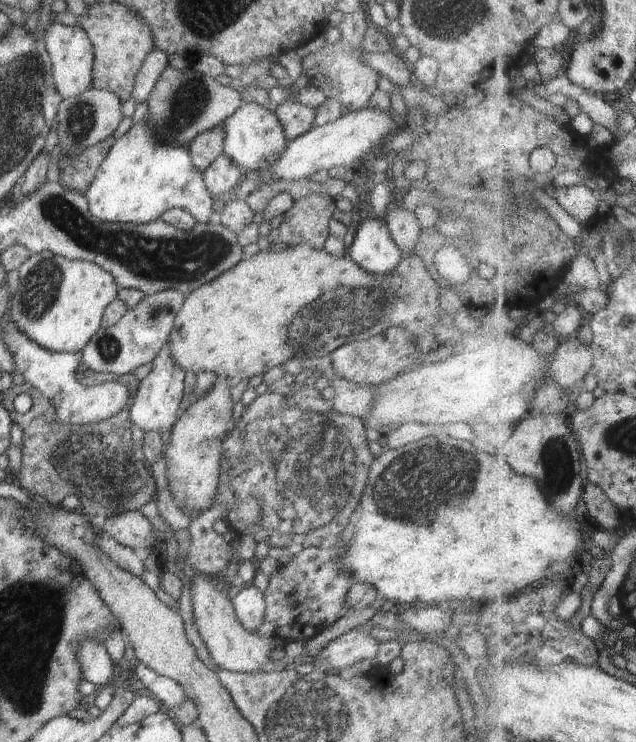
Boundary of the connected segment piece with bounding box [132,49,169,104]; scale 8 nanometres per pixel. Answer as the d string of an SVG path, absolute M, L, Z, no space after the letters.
M153 49L142 64L140 71L136 74L135 86L132 96L137 103L147 103L160 74L169 66L169 61L164 52Z

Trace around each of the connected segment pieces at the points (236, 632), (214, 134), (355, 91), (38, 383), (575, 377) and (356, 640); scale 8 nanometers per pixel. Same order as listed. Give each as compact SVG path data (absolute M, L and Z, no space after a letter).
M195 572L192 578L189 578L192 595L189 595L184 603L192 609L196 630L202 642L208 647L212 661L217 667L230 672L240 672L240 674L262 672L268 661L272 660L270 657L272 651L285 644L274 636L258 636L252 630L244 628L226 594L216 588L212 579L211 576Z
M220 125L196 136L196 139L189 144L188 152L192 164L198 168L198 171L204 172L216 158L223 154L223 149L224 128Z
M358 8L356 12L345 15L344 20L338 24L342 37L337 44L325 45L302 58L302 74L307 77L307 85L324 92L326 97L340 102L344 113L366 108L372 94L378 89L380 74L377 74L365 60L360 60L363 50L363 32L366 30L367 23L366 8Z
M12 322L6 324L4 332L6 334L2 340L8 352L12 352L14 356L16 373L21 374L26 383L54 404L57 416L64 424L88 425L103 422L115 418L126 406L129 390L118 378L111 377L110 380L93 386L84 386L80 384L80 380L76 380L76 372L83 363L80 354L46 350L28 340Z
M577 337L563 339L551 364L552 381L566 390L588 378L594 367L594 350L579 342Z
M356 628L330 642L309 661L316 665L316 670L336 673L337 669L346 668L356 662L374 661L379 644L379 640L370 636L370 633Z

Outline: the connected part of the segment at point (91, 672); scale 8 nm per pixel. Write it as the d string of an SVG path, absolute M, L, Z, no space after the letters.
M92 638L84 640L76 652L78 664L82 668L82 676L87 682L100 688L108 684L116 684L120 678L120 670L112 661L108 652Z

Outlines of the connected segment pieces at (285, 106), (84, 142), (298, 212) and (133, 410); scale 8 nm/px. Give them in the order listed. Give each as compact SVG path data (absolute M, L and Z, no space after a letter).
M284 101L276 108L275 116L284 130L284 138L292 141L310 132L315 120L315 110L297 101Z
M92 86L83 94L63 99L57 112L58 128L56 128L60 155L68 162L72 162L76 160L76 156L80 156L80 152L110 138L123 120L122 106L123 104L112 92L98 90Z
M315 195L296 200L282 216L282 224L272 229L267 239L272 245L308 244L316 250L325 250L325 242L331 233L329 222L337 213L332 197Z
M166 344L162 348L162 352L150 362L150 365L152 366L152 370L140 381L140 386L138 386L136 398L134 398L129 411L129 420L134 426L141 429L144 434L150 434L150 432L161 434L166 431L170 434L172 428L174 428L174 424L180 418L178 410L181 410L181 400L186 396L184 385L186 372L182 368L179 368L174 360L172 360L169 344Z

